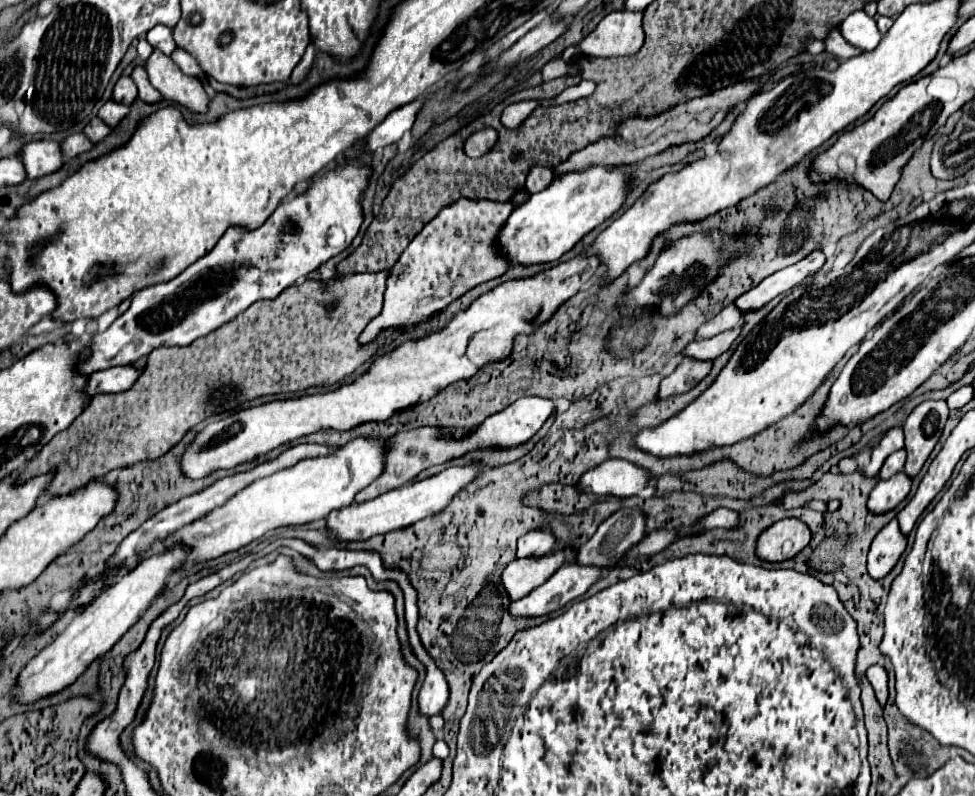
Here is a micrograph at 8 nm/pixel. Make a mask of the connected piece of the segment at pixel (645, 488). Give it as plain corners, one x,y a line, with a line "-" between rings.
603,461
601,465
589,469
577,481
577,491
589,489
597,497
639,497
649,499
655,491
653,481
637,469
637,465
629,465
627,461

